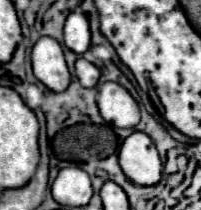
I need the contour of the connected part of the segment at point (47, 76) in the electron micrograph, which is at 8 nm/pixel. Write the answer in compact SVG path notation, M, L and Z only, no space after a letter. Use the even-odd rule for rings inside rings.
M43 36L37 40L37 44L33 46L33 54L31 54L31 62L33 62L33 72L35 76L53 92L63 92L69 82L71 82L71 74L67 70L65 64L65 56L63 50L59 46L57 40Z

